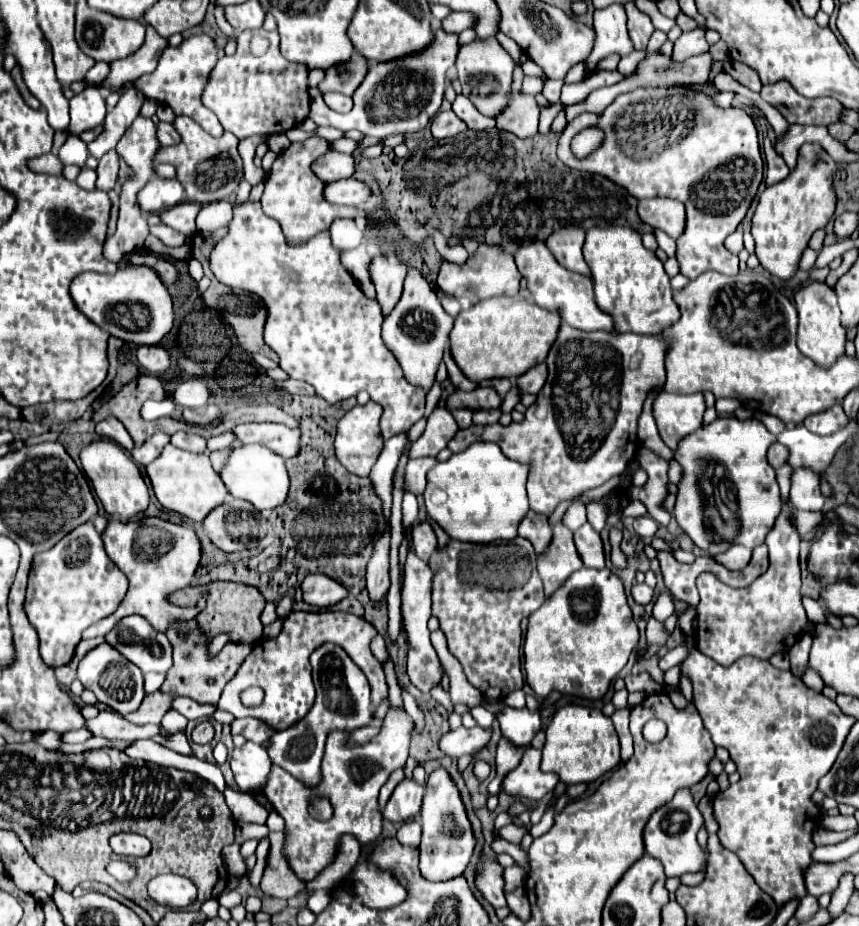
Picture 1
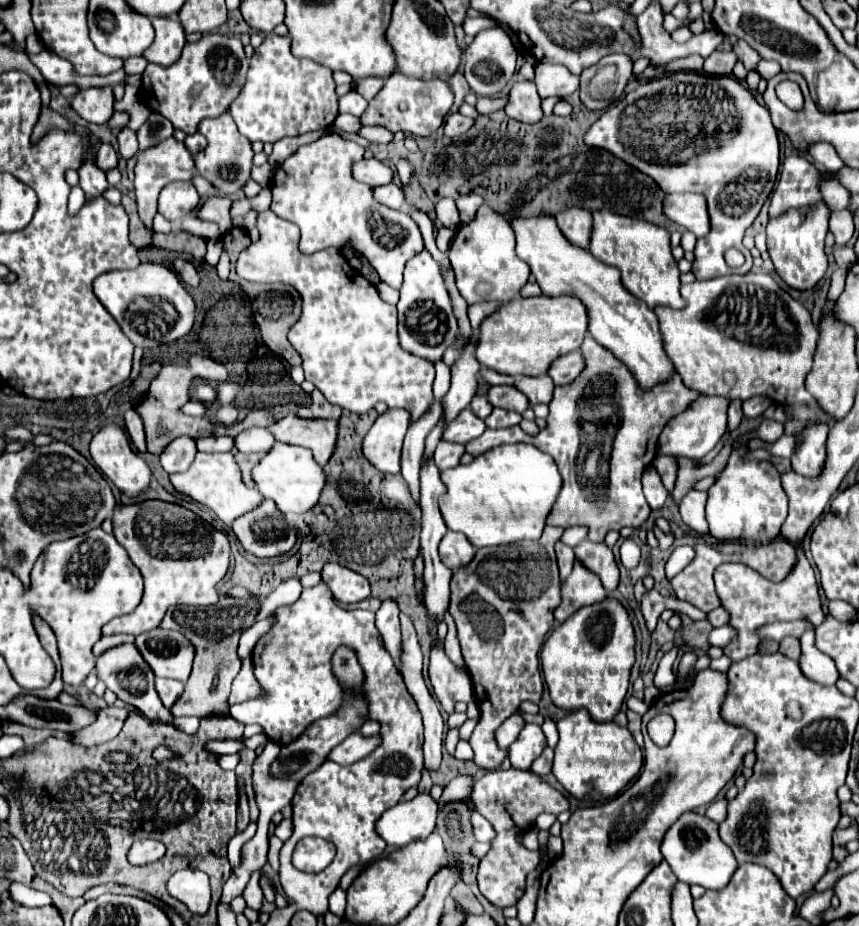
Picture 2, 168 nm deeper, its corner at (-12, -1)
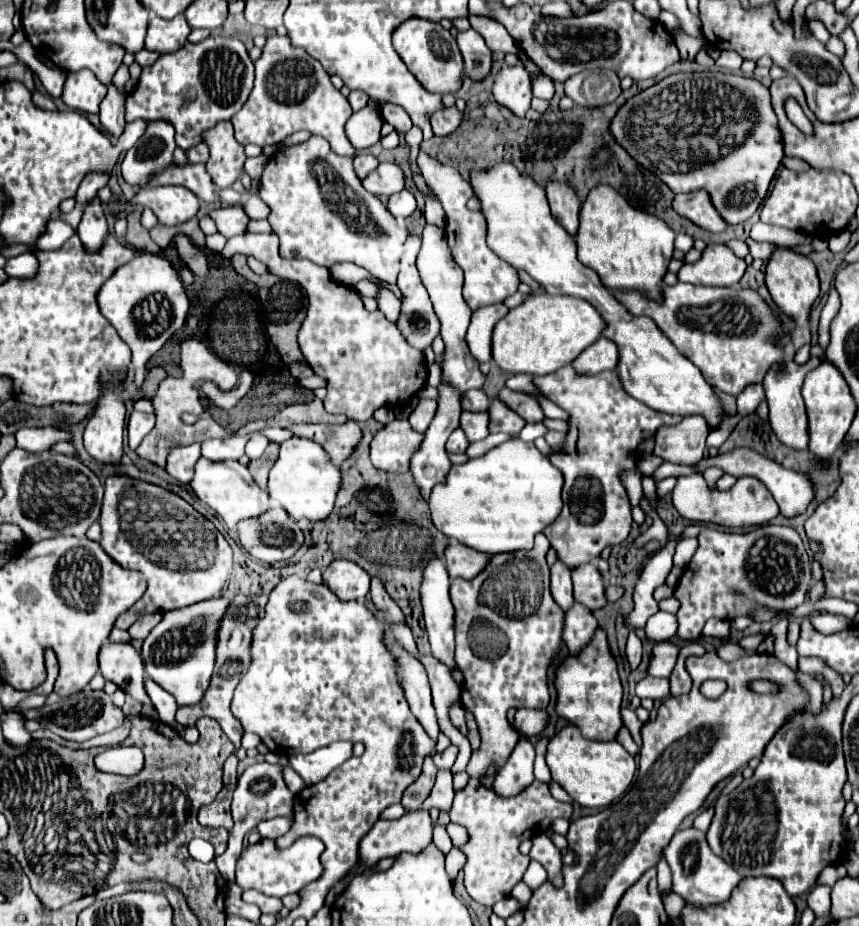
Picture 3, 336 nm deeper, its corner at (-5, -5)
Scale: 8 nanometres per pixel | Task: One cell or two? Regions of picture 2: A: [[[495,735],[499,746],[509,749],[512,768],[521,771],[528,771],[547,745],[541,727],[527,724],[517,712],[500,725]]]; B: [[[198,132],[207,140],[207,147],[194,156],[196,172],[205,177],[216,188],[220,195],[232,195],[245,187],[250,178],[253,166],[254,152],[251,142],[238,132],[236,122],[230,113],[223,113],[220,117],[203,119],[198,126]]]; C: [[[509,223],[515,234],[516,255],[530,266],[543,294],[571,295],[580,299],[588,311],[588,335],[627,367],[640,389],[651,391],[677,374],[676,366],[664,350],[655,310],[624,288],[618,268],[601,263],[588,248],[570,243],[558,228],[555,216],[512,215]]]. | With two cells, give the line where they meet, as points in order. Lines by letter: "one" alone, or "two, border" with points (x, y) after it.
A: two, border (526, 723), (517, 734), (515, 740), (507, 747)
B: one
C: one

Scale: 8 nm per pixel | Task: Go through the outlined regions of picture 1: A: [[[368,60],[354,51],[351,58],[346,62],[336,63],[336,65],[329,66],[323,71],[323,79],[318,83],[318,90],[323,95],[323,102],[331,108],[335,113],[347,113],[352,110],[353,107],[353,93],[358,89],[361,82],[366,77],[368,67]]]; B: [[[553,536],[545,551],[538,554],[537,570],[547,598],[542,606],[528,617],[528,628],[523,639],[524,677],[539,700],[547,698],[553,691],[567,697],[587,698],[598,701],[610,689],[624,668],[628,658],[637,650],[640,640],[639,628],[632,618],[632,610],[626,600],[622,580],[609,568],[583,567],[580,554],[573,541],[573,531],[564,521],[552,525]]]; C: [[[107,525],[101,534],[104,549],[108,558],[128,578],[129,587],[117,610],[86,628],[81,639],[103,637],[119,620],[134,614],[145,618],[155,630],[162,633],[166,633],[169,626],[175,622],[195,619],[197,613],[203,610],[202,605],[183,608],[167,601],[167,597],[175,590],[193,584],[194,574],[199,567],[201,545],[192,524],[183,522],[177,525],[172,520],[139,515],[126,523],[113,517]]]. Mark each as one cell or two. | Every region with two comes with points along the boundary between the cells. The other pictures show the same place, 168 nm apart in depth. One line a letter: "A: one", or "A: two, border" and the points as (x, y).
A: two, border (323, 95), (326, 92), (337, 91), (352, 97)
B: two, border (582, 567), (575, 570), (547, 595)
C: one

